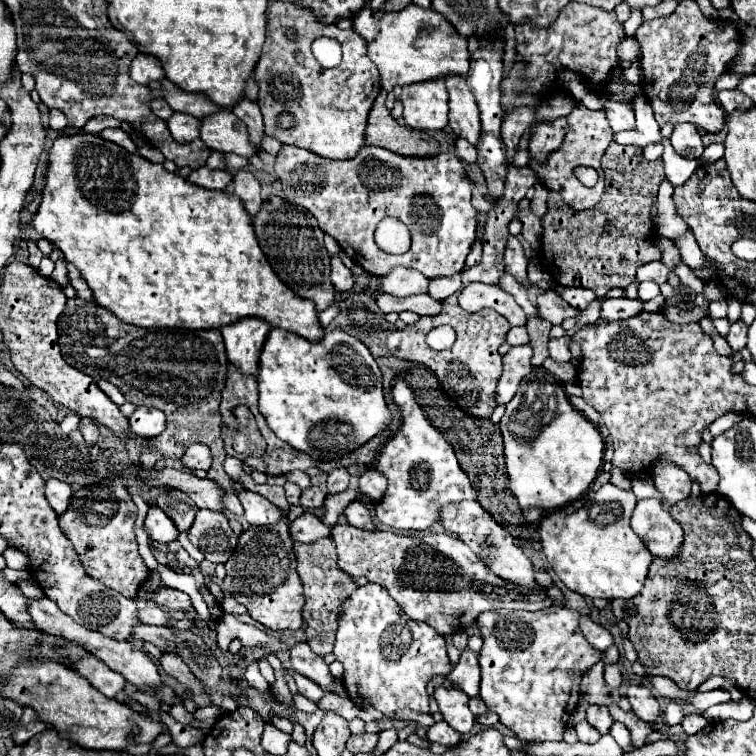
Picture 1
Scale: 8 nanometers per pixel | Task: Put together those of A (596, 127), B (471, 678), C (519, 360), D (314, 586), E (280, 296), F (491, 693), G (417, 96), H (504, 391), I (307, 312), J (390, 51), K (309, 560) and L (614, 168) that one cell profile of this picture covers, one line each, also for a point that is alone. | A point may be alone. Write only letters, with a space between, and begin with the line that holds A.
A
B
C H
D K
E I
F
G
J
L

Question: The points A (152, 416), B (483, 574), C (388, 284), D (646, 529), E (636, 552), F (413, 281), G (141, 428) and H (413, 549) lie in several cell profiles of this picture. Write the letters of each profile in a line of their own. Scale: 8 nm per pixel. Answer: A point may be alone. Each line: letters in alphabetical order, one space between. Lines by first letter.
A G
B H
C F
D
E

